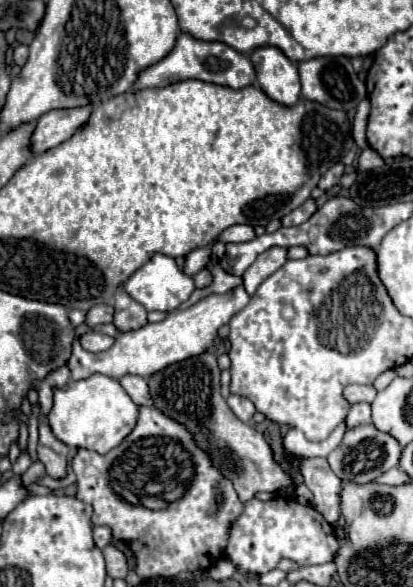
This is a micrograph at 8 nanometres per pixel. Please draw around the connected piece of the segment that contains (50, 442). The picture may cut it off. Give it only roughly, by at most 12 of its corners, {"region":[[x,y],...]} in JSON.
{"region":[[39,419],[39,461],[53,479],[67,477],[69,447]]}

